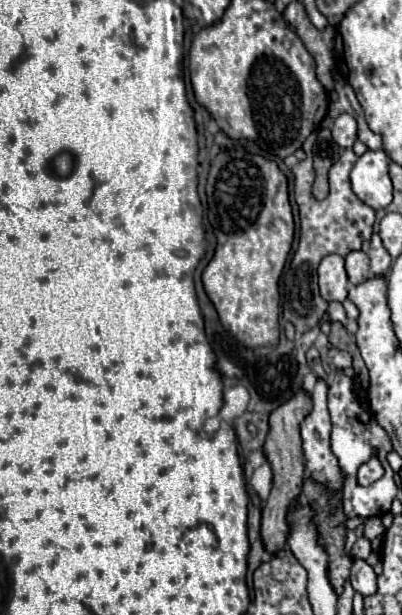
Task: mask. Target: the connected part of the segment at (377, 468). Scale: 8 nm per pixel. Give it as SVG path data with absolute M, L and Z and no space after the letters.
M374 455L374 457L370 457L366 463L362 463L360 465L360 469L358 469L358 473L356 473L356 477L358 477L358 485L372 485L374 481L378 481L378 479L382 479L382 475L384 475L384 467L382 467L382 463L378 461L378 457Z

